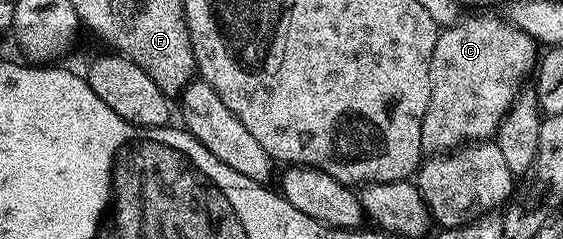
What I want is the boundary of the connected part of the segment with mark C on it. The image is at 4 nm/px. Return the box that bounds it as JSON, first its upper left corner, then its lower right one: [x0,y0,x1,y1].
[422,17,540,155]

